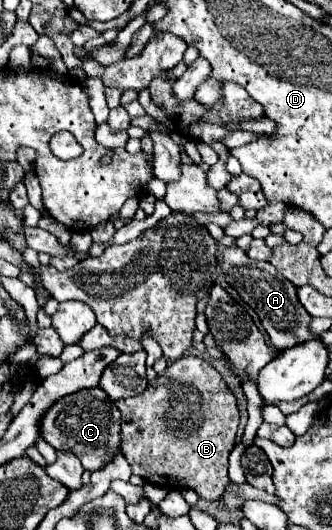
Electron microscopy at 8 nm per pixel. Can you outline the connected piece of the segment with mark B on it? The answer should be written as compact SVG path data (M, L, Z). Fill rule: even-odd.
M189 355L181 357L167 365L163 375L157 375L143 393L119 399L115 405L121 411L121 451L133 467L133 475L139 475L147 483L165 489L193 489L201 499L207 501L215 501L223 495L225 487L231 483L227 477L227 459L235 445L239 411L233 393L211 363L189 361Z

